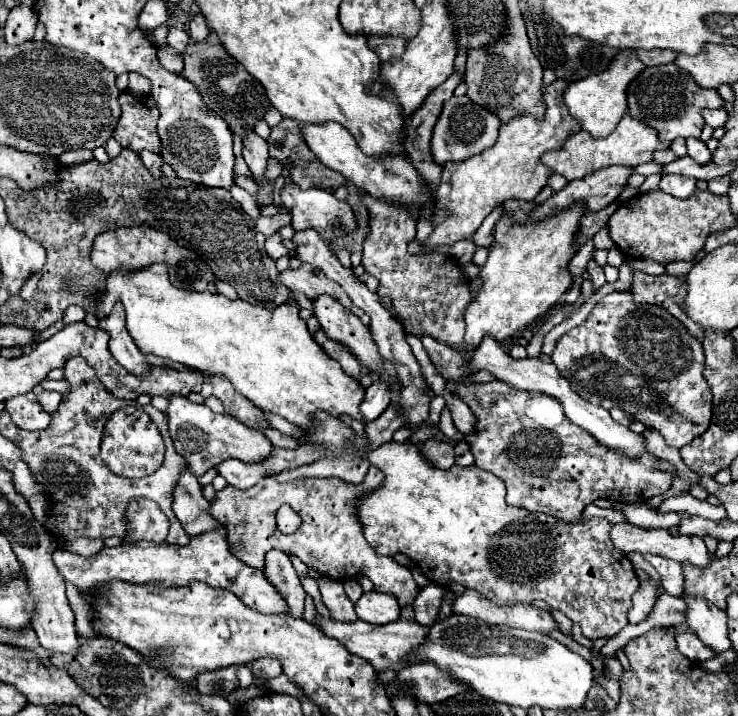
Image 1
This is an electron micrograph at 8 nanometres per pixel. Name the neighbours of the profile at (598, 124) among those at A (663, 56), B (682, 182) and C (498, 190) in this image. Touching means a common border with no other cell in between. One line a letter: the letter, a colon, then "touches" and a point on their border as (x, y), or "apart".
A: touches (639, 59)
B: apart
C: touches (567, 108)

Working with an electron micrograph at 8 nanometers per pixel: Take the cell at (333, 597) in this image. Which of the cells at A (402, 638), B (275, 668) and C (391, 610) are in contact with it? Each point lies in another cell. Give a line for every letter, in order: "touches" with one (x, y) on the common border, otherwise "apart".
A: touches (342, 620)
B: apart
C: touches (355, 611)

